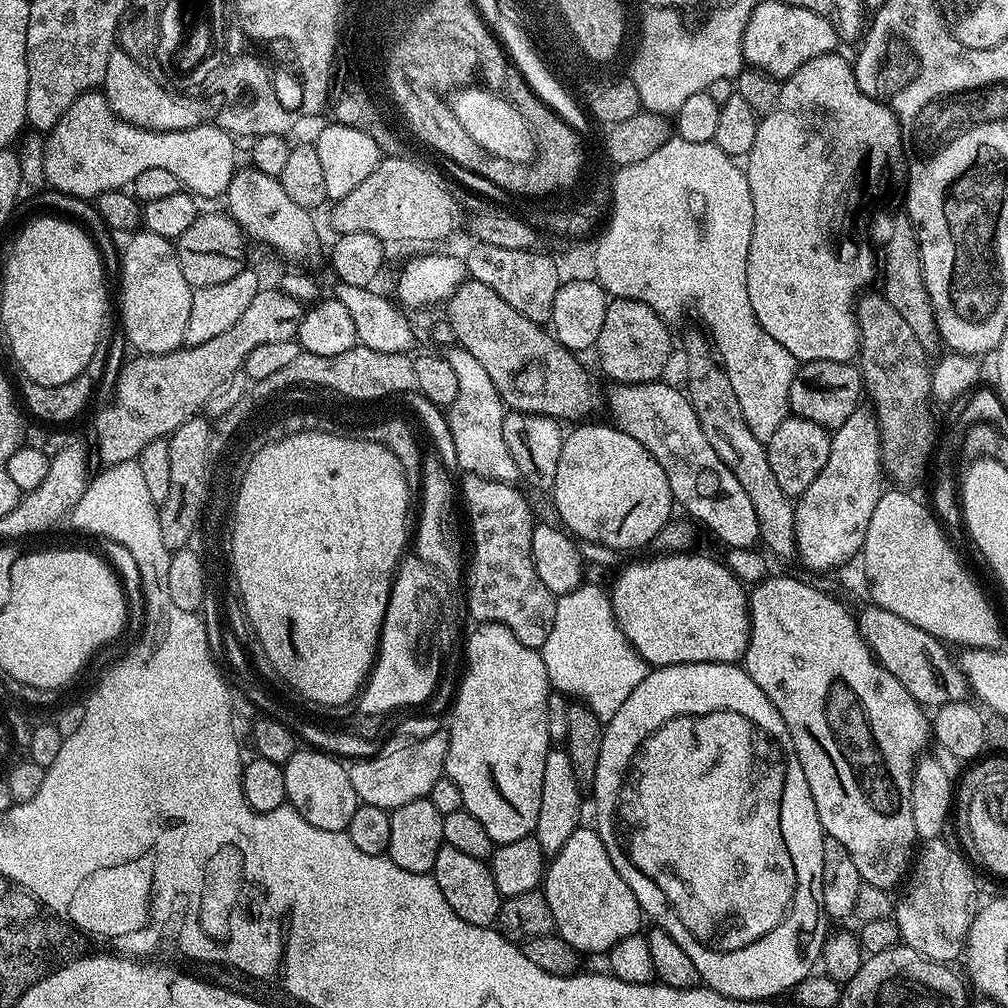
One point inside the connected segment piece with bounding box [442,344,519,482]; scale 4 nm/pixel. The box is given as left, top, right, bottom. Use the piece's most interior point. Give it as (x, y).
(475, 418)

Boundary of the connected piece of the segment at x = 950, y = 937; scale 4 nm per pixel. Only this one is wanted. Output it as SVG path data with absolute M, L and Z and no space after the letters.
M942 838L927 841L919 849L907 886L894 906L896 928L905 947L947 964L963 953L969 926L978 910L976 880L966 864L965 855Z

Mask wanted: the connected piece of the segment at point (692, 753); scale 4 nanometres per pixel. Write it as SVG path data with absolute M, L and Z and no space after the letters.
M671 664L665 668L653 667L648 676L642 678L642 682L638 682L638 686L634 686L630 698L626 698L626 702L622 702L622 706L618 706L614 718L610 718L604 724L602 754L598 754L594 795L596 795L596 821L594 821L594 827L606 846L606 854L610 854L610 862L614 862L614 870L618 870L618 874L622 874L626 886L630 886L630 890L634 890L634 898L638 898L641 913L647 919L649 916L655 927L666 930L666 934L670 934L670 938L674 938L674 942L678 942L678 946L682 946L682 950L686 950L686 954L690 954L690 958L694 958L694 966L698 969L701 981L707 987L712 988L726 998L768 1002L771 1001L771 996L776 996L779 992L786 991L787 988L788 991L795 989L796 984L802 982L802 978L813 975L815 968L812 967L817 967L820 952L824 949L826 935L826 928L820 925L820 920L822 921L824 916L824 907L822 906L822 842L825 837L824 828L820 825L818 810L814 806L814 798L810 794L810 786L806 786L806 774L802 774L802 766L798 762L795 752L792 751L790 734L786 730L786 722L782 722L782 714L778 714L778 710L770 702L770 698L766 698L766 694L762 690L758 690L754 678L750 678L743 667L736 664Z

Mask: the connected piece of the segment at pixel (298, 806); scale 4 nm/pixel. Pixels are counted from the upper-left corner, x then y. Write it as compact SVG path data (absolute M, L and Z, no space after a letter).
M301 747L283 764L286 778L287 803L310 826L318 826L318 830L345 831L358 803L354 794L354 786L350 786L347 767L337 757L313 747Z

